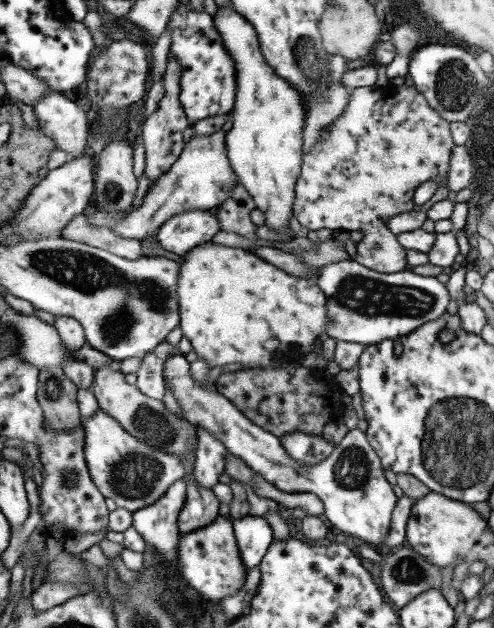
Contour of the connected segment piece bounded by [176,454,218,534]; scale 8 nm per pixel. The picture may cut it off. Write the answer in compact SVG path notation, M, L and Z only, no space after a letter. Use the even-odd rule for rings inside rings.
M184 454L179 457L182 465L182 482L186 485L186 498L176 519L177 531L181 534L198 530L218 516L218 499L209 488L198 486L192 480L194 456Z

